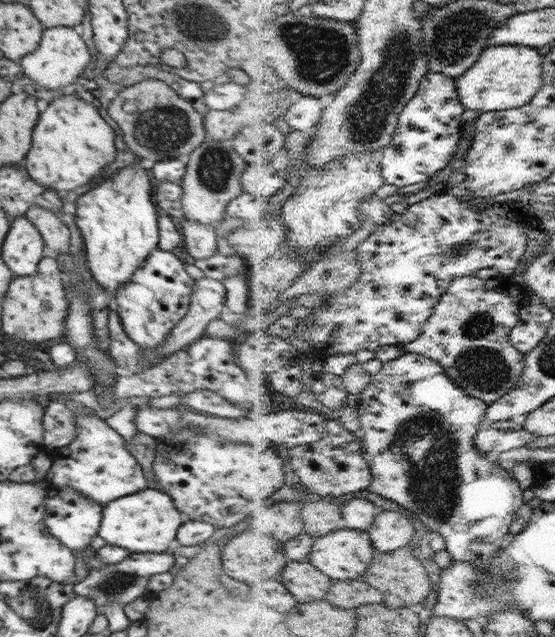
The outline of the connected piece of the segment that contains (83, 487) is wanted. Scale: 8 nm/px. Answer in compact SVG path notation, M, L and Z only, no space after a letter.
M67 399L64 403L76 415L77 437L69 445L61 447L46 475L50 484L73 487L79 495L91 499L97 505L144 490L147 479L141 465L127 451L126 441L116 431L106 428L104 421L91 413L82 403Z

